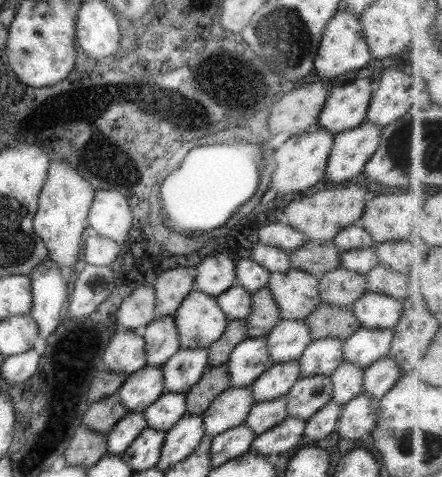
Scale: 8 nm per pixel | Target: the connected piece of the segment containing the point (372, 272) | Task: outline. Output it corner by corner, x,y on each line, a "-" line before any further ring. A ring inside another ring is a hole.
379,263
365,273
365,291
391,295
392,299
401,301
409,293
409,283
405,273
391,271

